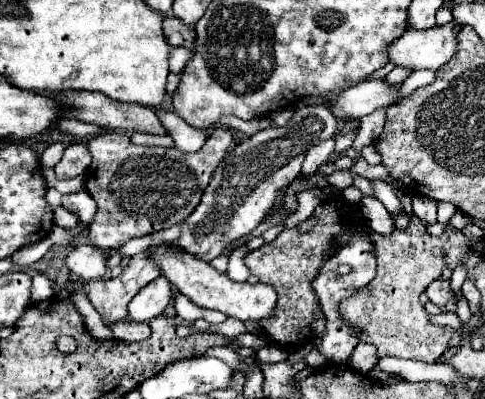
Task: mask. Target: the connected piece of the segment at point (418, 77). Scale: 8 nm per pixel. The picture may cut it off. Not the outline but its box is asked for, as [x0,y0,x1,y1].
[401,69,437,97]

